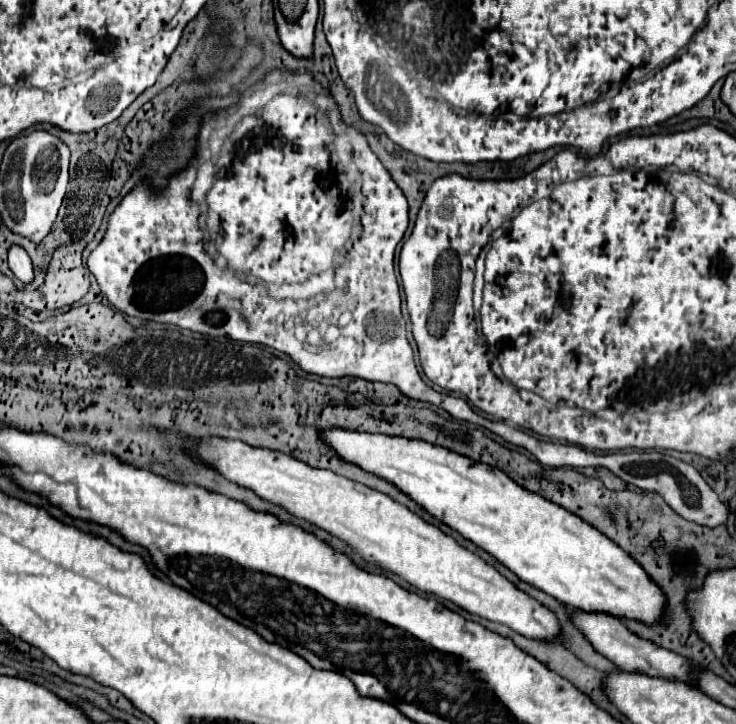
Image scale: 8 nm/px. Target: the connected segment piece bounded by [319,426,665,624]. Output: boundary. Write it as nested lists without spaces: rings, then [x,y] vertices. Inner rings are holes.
[[[331,428],[323,430],[319,434],[339,458],[345,462],[351,462],[359,466],[361,470],[379,476],[403,494],[407,494],[411,500],[415,500],[425,512],[429,512],[439,522],[447,524],[455,532],[459,532],[463,538],[471,540],[475,546],[497,558],[503,566],[507,566],[513,574],[517,574],[523,582],[551,594],[565,606],[575,606],[585,612],[607,612],[619,618],[639,618],[641,622],[657,622],[663,614],[665,598],[659,590],[659,586],[643,572],[643,568],[615,542],[605,538],[599,530],[583,522],[579,516],[569,514],[561,506],[555,506],[553,502],[547,502],[539,494],[531,494],[531,490],[523,490],[515,480],[507,478],[507,474],[499,472],[497,468],[491,468],[487,464],[475,462],[471,458],[463,458],[461,454],[455,454],[443,446],[435,446],[423,440],[409,440],[399,436],[387,436],[387,434],[367,434],[357,430],[343,430],[343,428]]]

